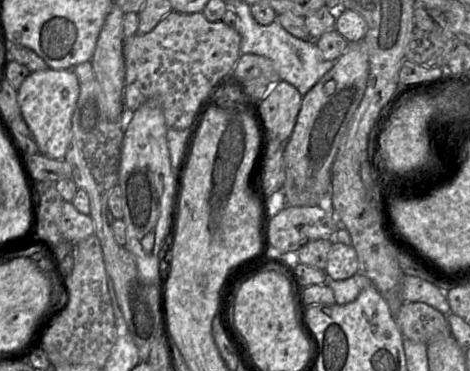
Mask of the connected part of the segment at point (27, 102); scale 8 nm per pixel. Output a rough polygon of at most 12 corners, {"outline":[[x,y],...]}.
{"outline":[[30,73],[17,91],[40,154],[64,159],[79,81]]}

